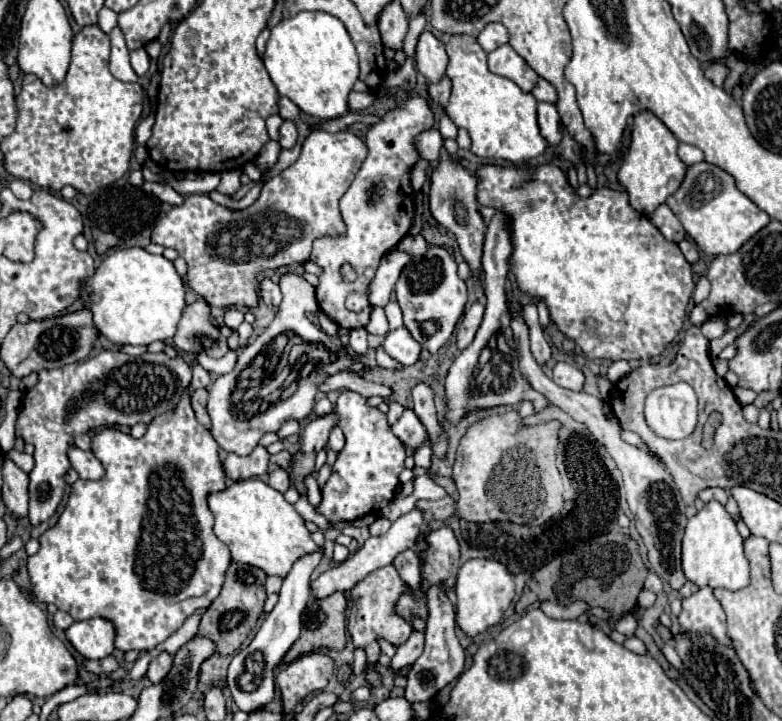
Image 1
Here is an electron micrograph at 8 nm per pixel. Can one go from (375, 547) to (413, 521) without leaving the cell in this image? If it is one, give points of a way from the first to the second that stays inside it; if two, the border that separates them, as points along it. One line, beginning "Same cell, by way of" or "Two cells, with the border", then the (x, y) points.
Same cell, by way of (393, 540)

